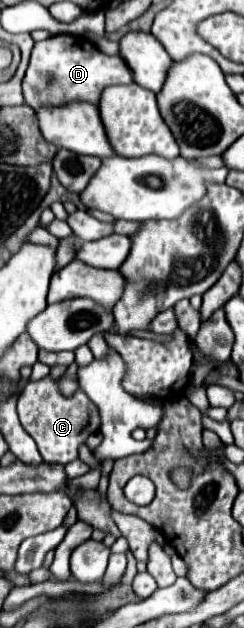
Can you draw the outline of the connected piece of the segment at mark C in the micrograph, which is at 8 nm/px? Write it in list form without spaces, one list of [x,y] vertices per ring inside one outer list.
[[[45,377],[35,383],[27,383],[23,389],[19,401],[17,401],[17,413],[19,421],[25,427],[25,431],[35,439],[39,453],[43,461],[47,463],[69,463],[77,459],[77,447],[87,441],[91,433],[95,433],[101,425],[97,407],[81,393],[81,389],[73,397],[63,397],[59,393],[57,381],[51,377]]]

